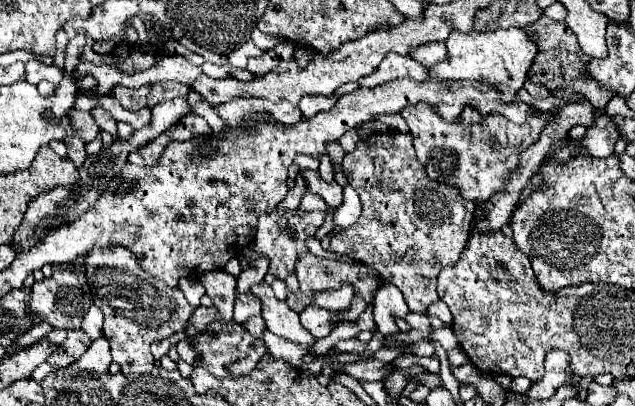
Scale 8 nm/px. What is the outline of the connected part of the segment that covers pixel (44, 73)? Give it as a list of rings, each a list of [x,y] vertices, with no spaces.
[[[30,61],[26,63],[26,81],[33,85],[38,85],[41,81],[49,81],[58,85],[62,81],[62,69],[54,65],[44,65],[40,61]]]

